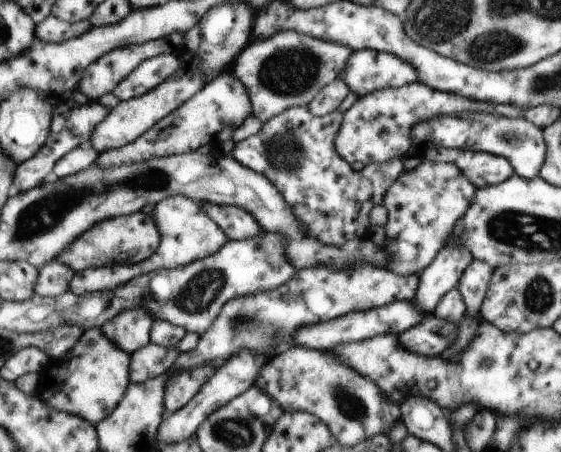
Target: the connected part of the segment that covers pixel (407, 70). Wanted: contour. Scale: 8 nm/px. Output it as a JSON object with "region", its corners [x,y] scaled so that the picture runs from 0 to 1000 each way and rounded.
{"region":[[[649,108],[629,111],[604,175],[642,217],[672,197],[729,188],[743,166],[743,153],[709,122]]]}

